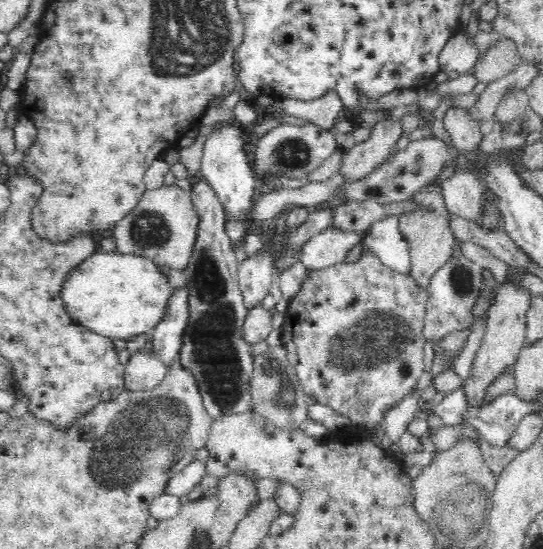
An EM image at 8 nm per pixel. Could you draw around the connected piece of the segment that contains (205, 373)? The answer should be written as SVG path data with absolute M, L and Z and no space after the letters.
M201 174L191 180L190 197L201 224L193 254L183 268L188 280L189 322L178 365L184 365L196 375L210 417L229 417L251 410L246 386L253 370L253 355L251 346L242 340L241 329L248 308L238 281L238 262L231 236L227 234L221 199Z

